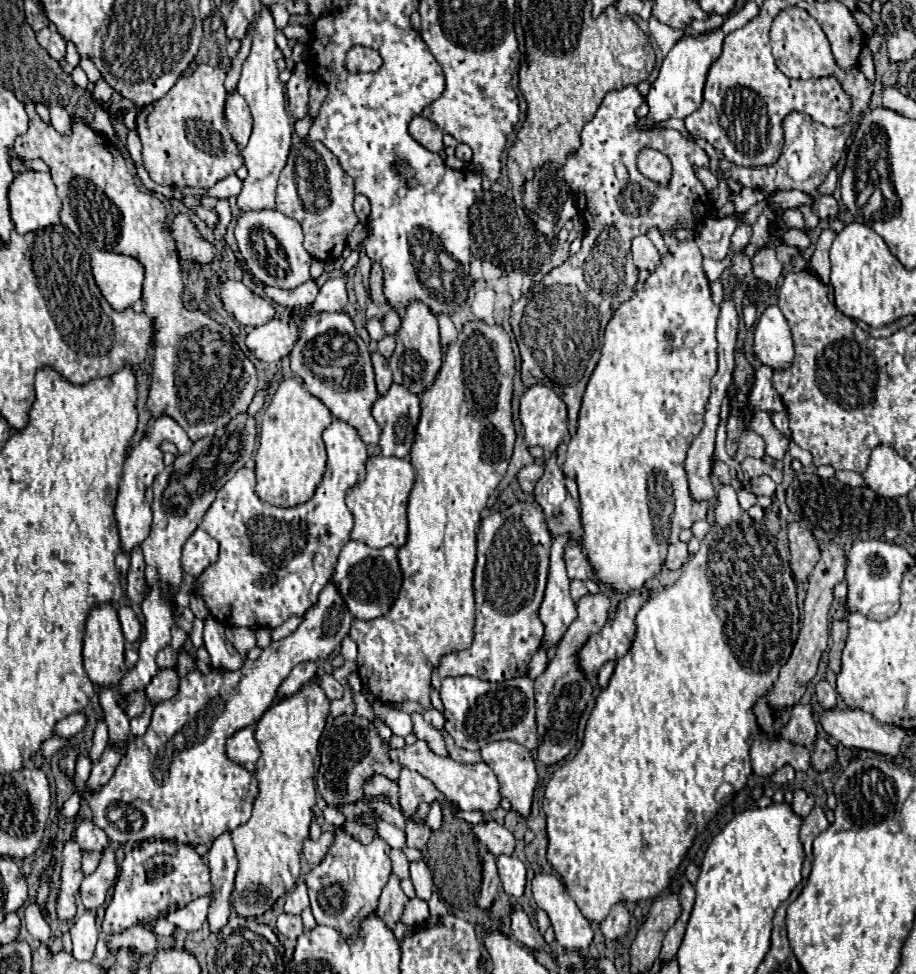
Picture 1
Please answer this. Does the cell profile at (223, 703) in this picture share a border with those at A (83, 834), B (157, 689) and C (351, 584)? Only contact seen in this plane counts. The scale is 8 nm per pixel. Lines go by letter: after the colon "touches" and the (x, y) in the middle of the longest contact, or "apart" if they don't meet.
A: touches (100, 827)
B: touches (174, 695)
C: touches (342, 598)

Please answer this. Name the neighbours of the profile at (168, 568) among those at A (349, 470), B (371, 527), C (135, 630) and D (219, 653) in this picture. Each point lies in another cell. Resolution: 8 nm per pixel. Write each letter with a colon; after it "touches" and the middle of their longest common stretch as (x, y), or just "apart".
A: touches (217, 493)
B: apart
C: touches (142, 635)
D: apart

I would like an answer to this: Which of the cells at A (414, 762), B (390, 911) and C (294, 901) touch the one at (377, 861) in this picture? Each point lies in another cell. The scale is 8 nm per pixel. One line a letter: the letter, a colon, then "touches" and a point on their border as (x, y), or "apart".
A: apart
B: touches (381, 891)
C: touches (307, 892)

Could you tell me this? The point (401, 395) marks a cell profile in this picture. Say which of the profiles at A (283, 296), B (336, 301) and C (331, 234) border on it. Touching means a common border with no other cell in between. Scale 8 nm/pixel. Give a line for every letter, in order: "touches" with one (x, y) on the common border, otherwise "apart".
A: touches (376, 421)
B: apart
C: apart

